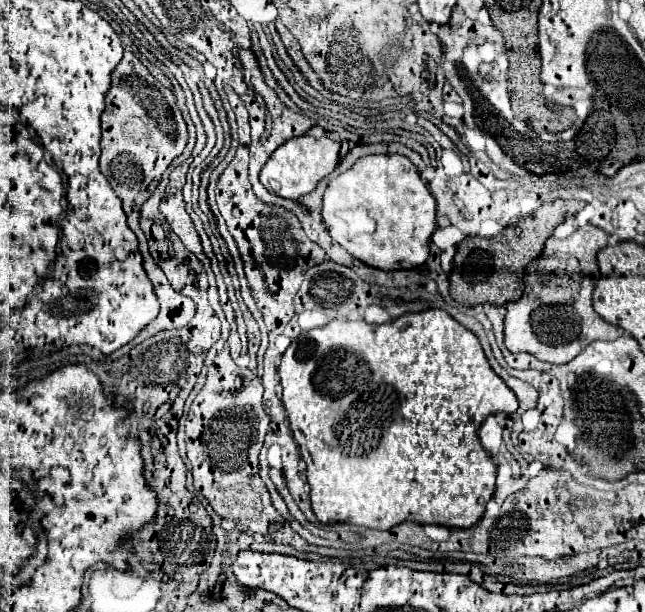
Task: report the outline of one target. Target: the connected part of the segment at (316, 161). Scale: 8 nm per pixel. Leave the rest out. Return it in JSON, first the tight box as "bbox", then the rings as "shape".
{"bbox":[260,134,340,200],"shape":[[[302,134],[298,138],[288,140],[286,144],[282,144],[262,166],[260,172],[260,182],[266,186],[266,190],[270,190],[272,194],[280,196],[280,198],[290,198],[290,200],[298,200],[300,196],[312,192],[316,188],[316,184],[328,176],[340,162],[340,144],[334,142],[328,136],[322,138],[314,138],[310,134]]]}

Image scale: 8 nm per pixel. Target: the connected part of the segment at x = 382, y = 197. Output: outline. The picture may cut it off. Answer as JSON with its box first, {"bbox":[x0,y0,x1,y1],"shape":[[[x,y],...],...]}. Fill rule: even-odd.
{"bbox":[322,154,436,270],"shape":[[[402,154],[364,156],[356,164],[330,180],[324,192],[322,220],[328,234],[360,262],[380,270],[410,270],[428,260],[430,236],[436,230],[436,200],[422,184],[416,166]]]}

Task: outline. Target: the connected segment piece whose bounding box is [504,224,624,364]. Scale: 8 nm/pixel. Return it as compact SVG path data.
M592 224L578 228L570 238L548 238L542 254L526 268L526 294L506 304L504 344L510 352L528 352L550 364L566 364L594 340L616 340L622 328L602 320L592 308L592 290L600 270L596 254L608 244L608 234Z

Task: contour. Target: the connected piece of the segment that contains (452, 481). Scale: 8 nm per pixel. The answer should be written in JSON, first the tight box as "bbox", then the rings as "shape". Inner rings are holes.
{"bbox":[278,310,518,528],"shape":[[[426,310],[426,312],[410,312],[386,324],[368,324],[364,320],[332,320],[322,328],[314,328],[302,332],[282,354],[278,376],[282,384],[282,402],[290,420],[290,430],[294,440],[300,444],[302,460],[306,462],[306,478],[310,484],[310,502],[312,512],[322,524],[344,522],[356,526],[396,526],[400,522],[416,522],[416,524],[438,524],[450,528],[472,528],[484,514],[486,504],[494,492],[496,466],[480,444],[478,428],[490,414],[498,412],[516,412],[518,400],[514,392],[504,384],[502,378],[494,374],[490,368],[478,338],[462,328],[450,314],[444,310]]]}

